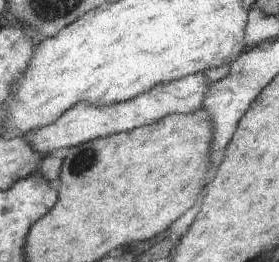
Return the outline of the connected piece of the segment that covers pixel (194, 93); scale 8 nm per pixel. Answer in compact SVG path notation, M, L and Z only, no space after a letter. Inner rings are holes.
M201 73L184 76L179 80L171 80L165 84L157 84L147 92L141 92L129 100L117 104L101 104L93 108L91 104L77 102L67 112L57 118L56 122L29 132L23 133L23 139L40 155L47 155L52 150L74 147L97 138L105 138L111 134L129 132L135 128L153 124L169 114L189 114L202 108L203 94L207 94L210 81Z

